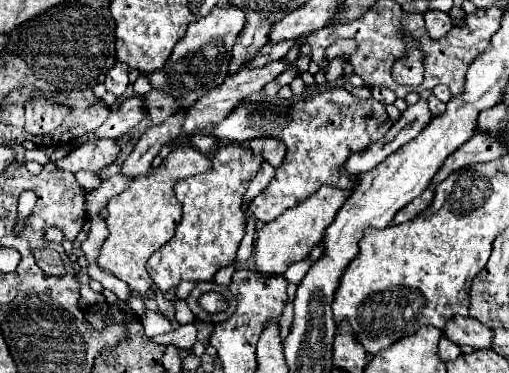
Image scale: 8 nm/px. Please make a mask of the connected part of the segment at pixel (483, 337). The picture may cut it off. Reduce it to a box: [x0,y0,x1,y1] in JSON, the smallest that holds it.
[446,318,492,350]

